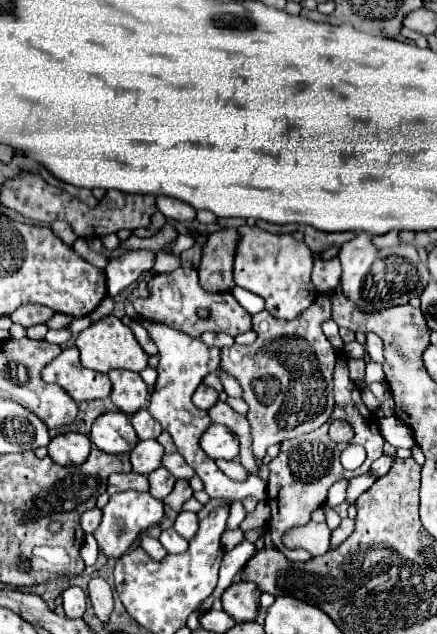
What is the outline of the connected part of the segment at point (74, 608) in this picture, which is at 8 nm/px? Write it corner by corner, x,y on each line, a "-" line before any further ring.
70,586
62,592
64,612
68,618
80,618
86,610
86,592
80,586

